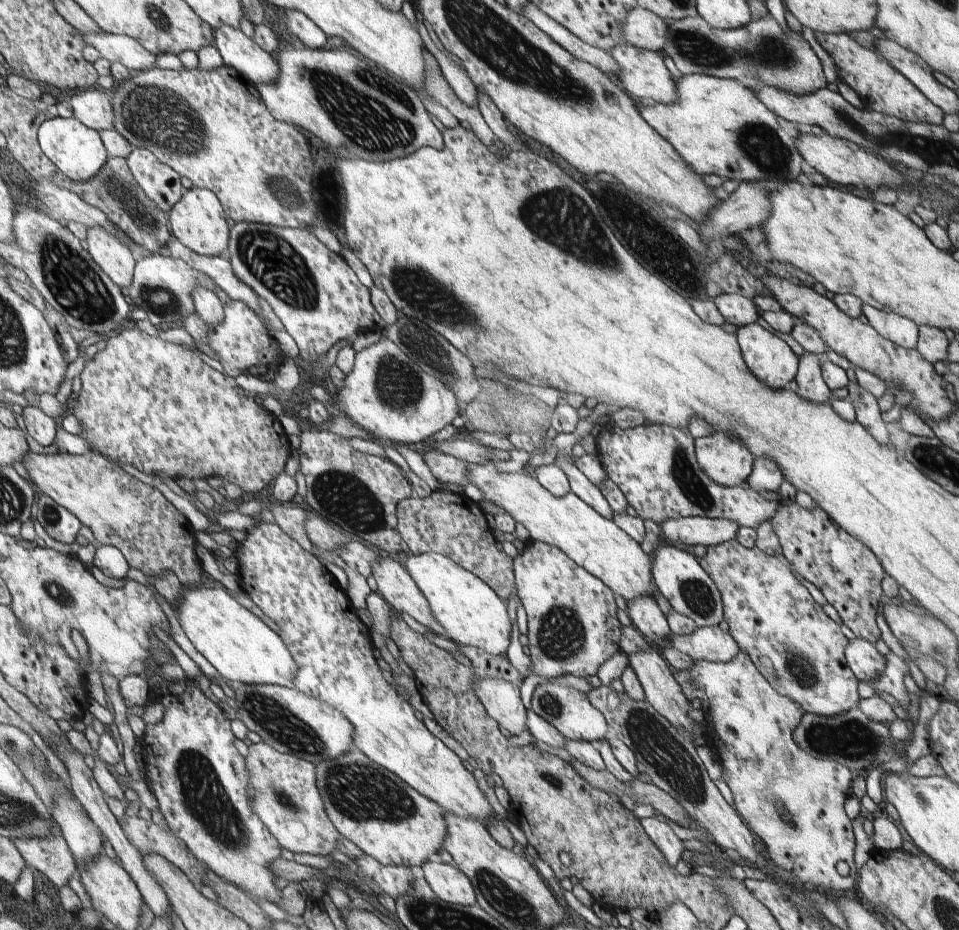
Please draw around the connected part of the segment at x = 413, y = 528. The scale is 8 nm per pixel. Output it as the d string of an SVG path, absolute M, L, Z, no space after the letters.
M436 490L426 498L406 498L396 506L396 520L396 530L408 545L409 553L436 552L445 555L471 574L477 575L482 582L488 583L497 592L497 596L506 599L506 602L510 600L508 596L516 592L512 562L502 550L498 550L482 510L478 532L478 506L470 498L443 490Z

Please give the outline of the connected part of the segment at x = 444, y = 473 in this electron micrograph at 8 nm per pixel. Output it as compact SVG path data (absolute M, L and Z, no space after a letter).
M434 449L426 451L422 459L438 481L446 482L446 484L460 484L460 486L468 483L468 476L466 476L468 463L466 461Z

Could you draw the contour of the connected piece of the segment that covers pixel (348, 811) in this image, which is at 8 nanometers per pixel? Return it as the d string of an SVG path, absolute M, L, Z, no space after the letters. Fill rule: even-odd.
M360 749L342 758L318 764L317 785L329 818L366 855L383 865L405 866L418 870L430 854L444 846L448 827L445 810L433 799L421 795L393 771L368 758Z

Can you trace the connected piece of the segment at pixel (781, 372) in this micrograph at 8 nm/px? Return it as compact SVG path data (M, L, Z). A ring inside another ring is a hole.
M758 323L739 327L736 334L738 334L738 343L742 348L746 366L753 372L754 378L772 390L787 389L792 380L795 380L799 366L799 358L792 348L778 338L774 332L768 332Z

